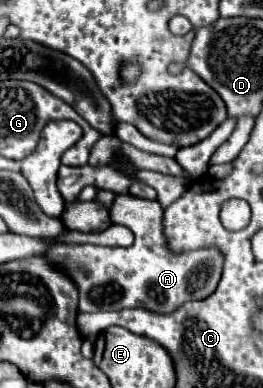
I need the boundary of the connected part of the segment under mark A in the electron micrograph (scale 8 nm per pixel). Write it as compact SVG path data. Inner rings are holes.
M116 195L110 210L114 224L133 229L136 235L130 247L100 245L54 245L42 253L42 259L66 271L78 287L78 313L118 311L126 307L146 307L158 313L172 313L190 299L204 299L216 289L224 255L216 247L194 249L184 253L170 251L162 233L164 209L158 201L144 201L132 195ZM192 273L192 283L190 283Z

